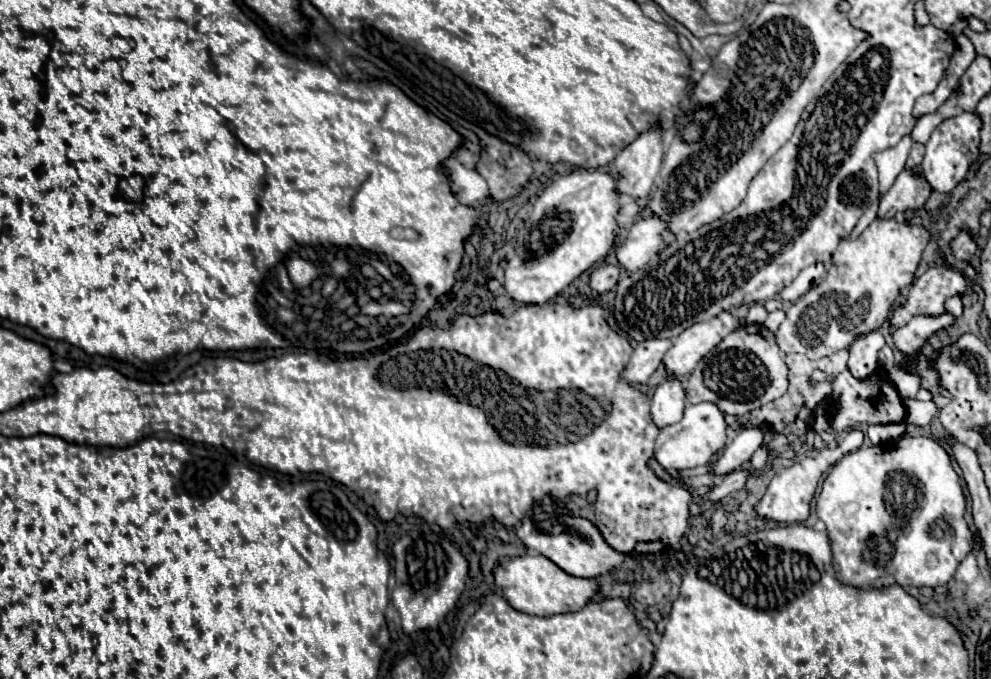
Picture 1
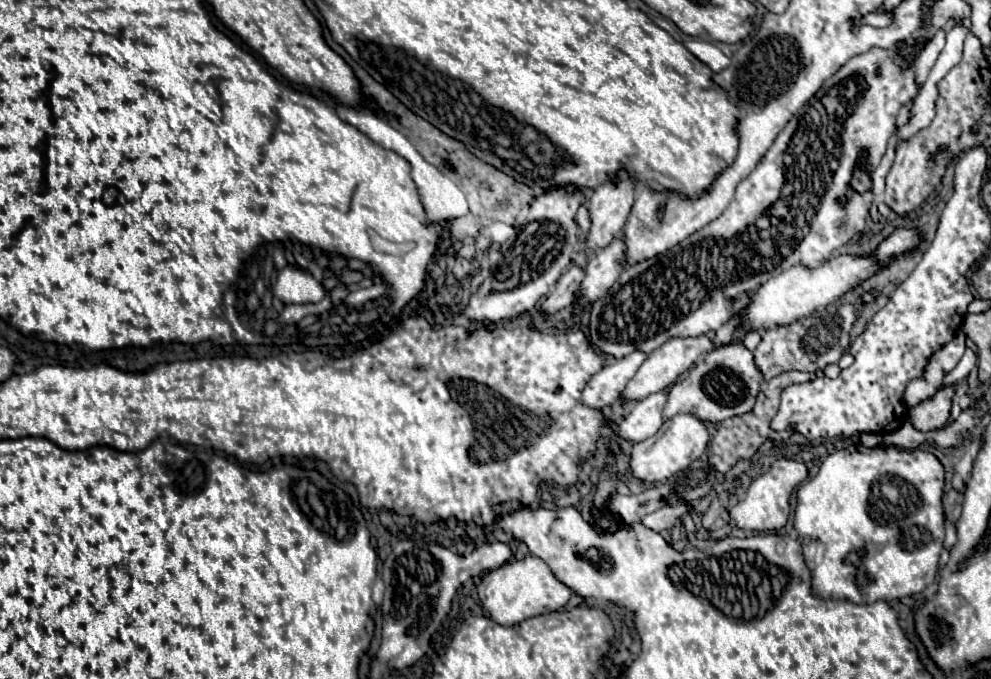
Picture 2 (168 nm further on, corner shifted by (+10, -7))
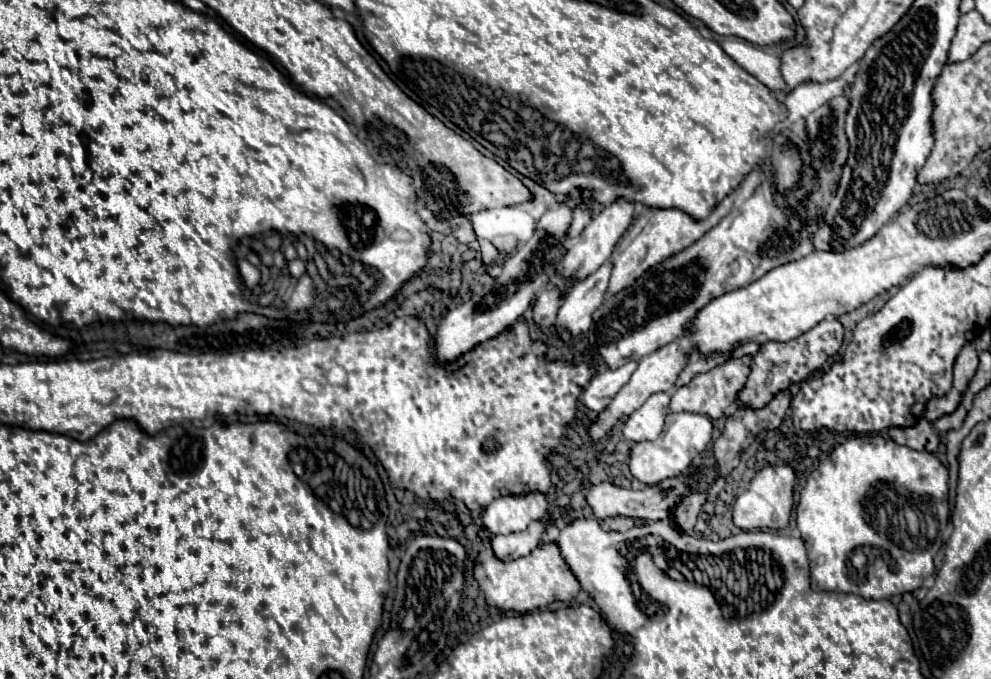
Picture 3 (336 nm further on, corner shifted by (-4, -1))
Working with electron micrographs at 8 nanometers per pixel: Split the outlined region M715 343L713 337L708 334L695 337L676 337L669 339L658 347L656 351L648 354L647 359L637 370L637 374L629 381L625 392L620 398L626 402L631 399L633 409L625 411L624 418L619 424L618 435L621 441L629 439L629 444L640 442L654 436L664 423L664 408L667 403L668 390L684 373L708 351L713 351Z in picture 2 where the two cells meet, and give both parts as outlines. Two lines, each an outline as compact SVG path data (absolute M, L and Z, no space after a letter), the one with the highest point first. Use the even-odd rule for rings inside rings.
M708 334L669 339L661 347L658 347L656 351L648 354L647 359L637 370L635 377L629 381L625 392L620 395L620 398L626 402L629 402L628 399L631 399L630 402L636 402L645 399L645 397L652 395L652 393L668 391L704 353L713 351L713 348L715 348L713 337Z
M658 391L645 399L632 403L633 409L625 411L624 418L619 424L618 435L621 441L629 439L629 444L640 442L654 436L664 423L664 408L668 392Z

